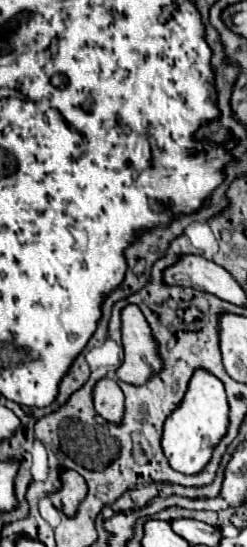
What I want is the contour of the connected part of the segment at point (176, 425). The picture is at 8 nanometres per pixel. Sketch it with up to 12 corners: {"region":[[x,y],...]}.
{"region":[[197,370],[165,420],[171,468],[203,472],[227,434],[223,384]]}

